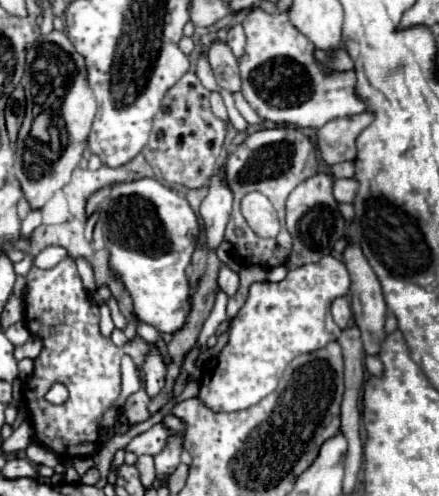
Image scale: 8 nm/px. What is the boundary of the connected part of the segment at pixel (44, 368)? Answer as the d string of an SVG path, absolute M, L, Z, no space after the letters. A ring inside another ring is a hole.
M65 258L49 270L41 270L37 266L29 270L25 326L29 332L33 328L33 334L43 342L43 350L35 358L35 370L27 378L23 390L23 400L35 430L35 440L49 452L61 456L93 456L97 450L95 444L99 440L103 414L121 394L121 358L127 354L134 359L139 379L145 383L142 365L149 350L149 342L135 336L119 348L111 342L111 338L105 338L99 332L99 306L83 288L73 258ZM57 382L69 390L67 402L59 406L45 400L47 390Z

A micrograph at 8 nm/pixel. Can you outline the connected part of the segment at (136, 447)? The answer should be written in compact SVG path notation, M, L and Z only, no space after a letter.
M155 424L151 430L135 436L125 450L127 450L127 452L131 450L131 452L137 454L137 456L157 454L157 452L161 452L161 438L167 438L167 436L169 436L167 428L165 428L163 424Z

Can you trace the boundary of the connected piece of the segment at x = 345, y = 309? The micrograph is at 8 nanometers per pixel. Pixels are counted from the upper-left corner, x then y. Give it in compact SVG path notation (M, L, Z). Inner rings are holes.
M337 298L331 304L331 314L333 314L335 324L343 330L349 324L349 318L351 318L351 306L349 306L349 302L345 298Z

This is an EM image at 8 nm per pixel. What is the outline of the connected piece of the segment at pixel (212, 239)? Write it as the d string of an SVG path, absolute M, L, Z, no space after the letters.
M223 168L213 176L209 184L209 194L201 202L199 214L205 222L207 232L207 248L217 248L221 244L221 238L225 236L225 226L231 216L231 204L233 204L233 192L227 188L227 182L223 180Z

